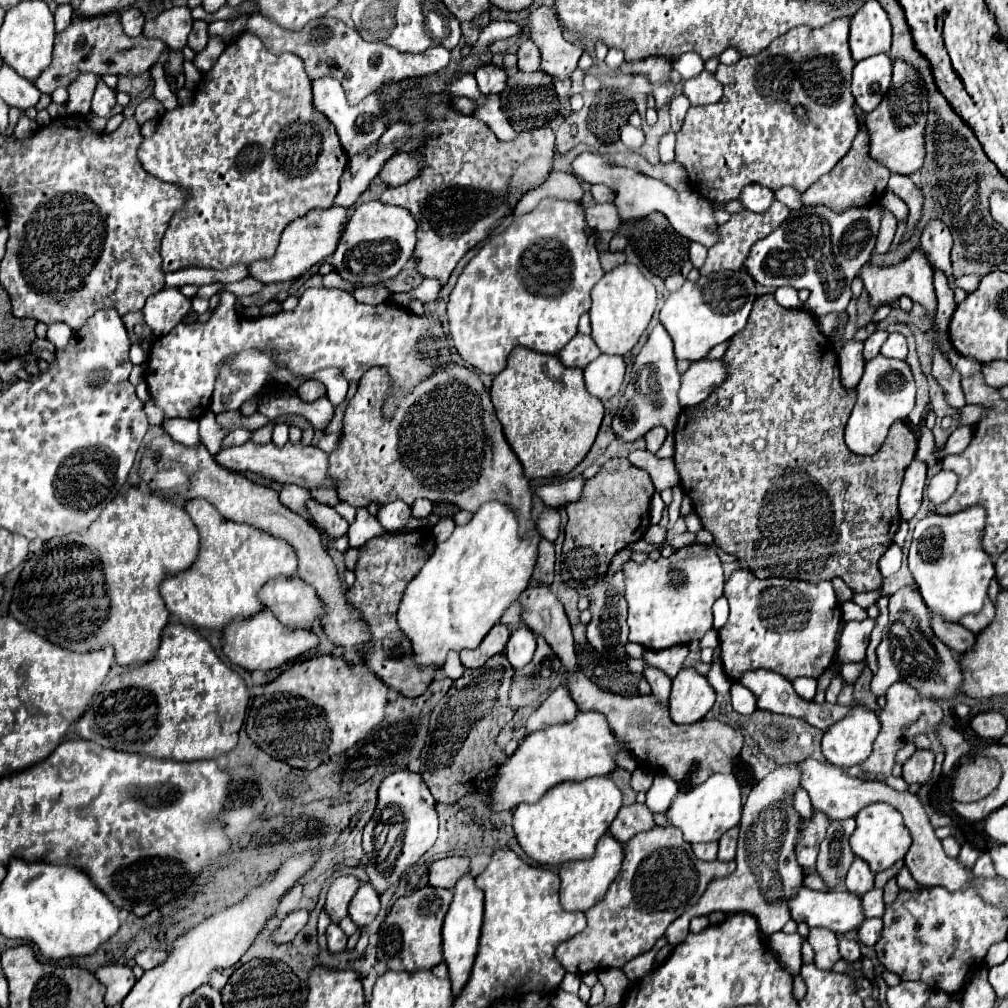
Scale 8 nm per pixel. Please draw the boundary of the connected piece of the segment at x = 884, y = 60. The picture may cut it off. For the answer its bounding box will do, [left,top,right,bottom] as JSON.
[852,54,892,114]

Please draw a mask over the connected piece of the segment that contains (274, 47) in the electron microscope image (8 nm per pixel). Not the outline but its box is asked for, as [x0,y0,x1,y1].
[246,14,450,102]

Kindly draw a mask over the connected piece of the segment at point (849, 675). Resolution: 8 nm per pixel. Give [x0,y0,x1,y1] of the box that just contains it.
[840,662,862,684]

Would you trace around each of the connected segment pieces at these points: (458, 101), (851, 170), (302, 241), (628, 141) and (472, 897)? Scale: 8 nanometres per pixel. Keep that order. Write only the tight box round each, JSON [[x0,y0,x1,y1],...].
[[450,96,474,114],[800,130,890,212],[250,206,350,282],[622,126,644,150],[442,874,484,996]]

